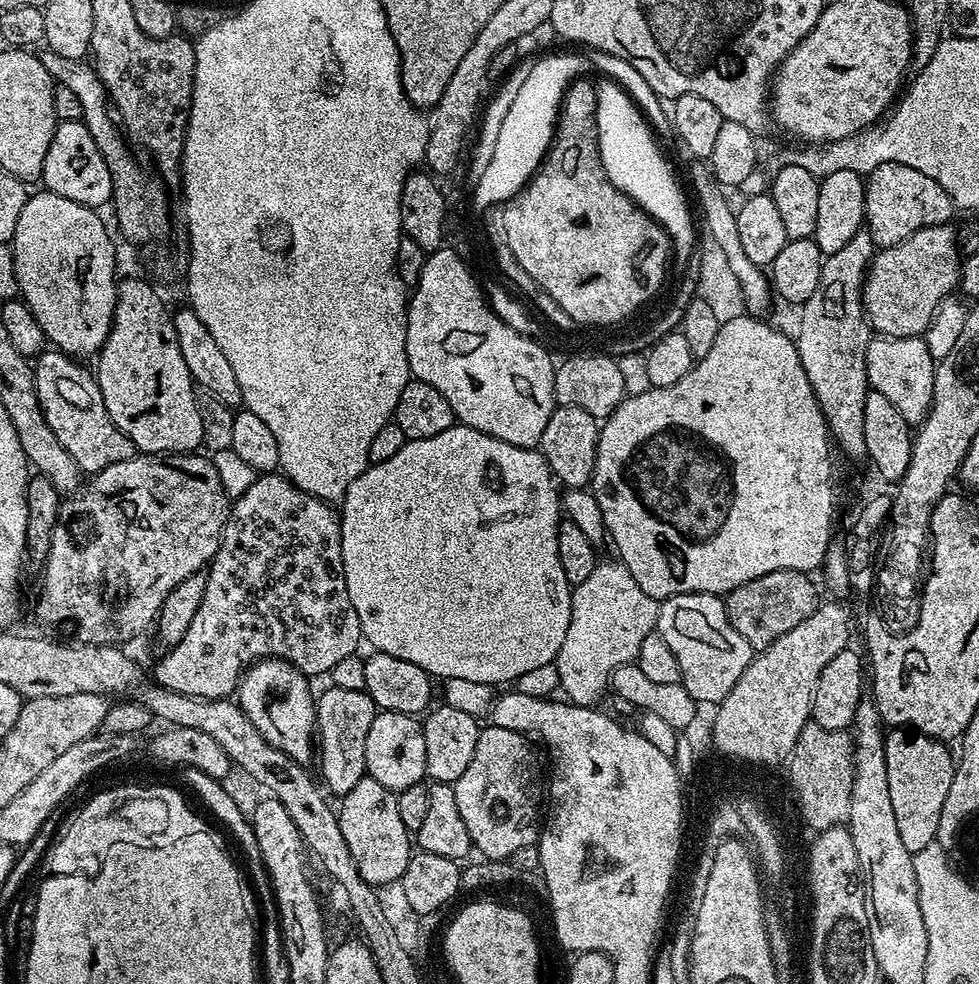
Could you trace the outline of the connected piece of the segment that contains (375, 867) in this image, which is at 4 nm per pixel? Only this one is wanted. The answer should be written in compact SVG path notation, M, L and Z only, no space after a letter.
M366 774L341 797L338 818L343 837L363 880L375 888L382 887L382 884L397 883L409 865L412 853L412 833L400 815L397 795Z

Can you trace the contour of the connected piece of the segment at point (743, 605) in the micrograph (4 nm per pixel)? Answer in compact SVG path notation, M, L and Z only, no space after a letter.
M783 568L762 574L750 582L742 582L742 586L727 593L724 600L724 609L732 620L734 630L738 630L738 634L742 634L742 638L746 638L754 650L770 647L774 641L782 638L782 634L786 634L786 630L794 630L798 622L806 622L806 618L814 614L818 599L812 579L807 572Z

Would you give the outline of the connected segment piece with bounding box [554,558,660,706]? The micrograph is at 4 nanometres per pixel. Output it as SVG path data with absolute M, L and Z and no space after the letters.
M612 558L598 562L594 571L586 577L586 582L575 585L572 589L572 613L570 614L570 630L566 630L566 638L562 642L562 650L558 650L555 666L558 670L560 688L563 695L573 704L596 706L601 702L600 695L609 691L609 680L614 672L623 664L635 661L646 634L656 631L656 619L660 613L660 604L638 582L634 582L634 574L621 564L619 559Z

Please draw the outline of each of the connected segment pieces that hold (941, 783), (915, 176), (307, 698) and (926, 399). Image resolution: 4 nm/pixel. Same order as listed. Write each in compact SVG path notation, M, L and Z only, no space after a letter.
M892 728L885 735L884 749L886 750L886 778L890 782L890 802L894 805L894 822L898 822L898 835L902 837L902 842L906 846L906 850L915 854L918 850L922 850L926 846L934 843L936 831L938 830L938 818L942 818L942 802L946 802L946 793L950 790L950 782L952 781L952 773L954 771L954 756L948 753L949 745L947 743L935 740L933 736L924 736L920 732L914 732L906 728Z
M886 162L869 172L865 181L866 210L864 223L877 249L898 246L906 238L913 236L920 228L951 221L954 205L950 194L926 174L902 166L902 162Z
M269 658L255 661L245 671L244 675L240 677L238 685L238 703L240 708L246 714L246 718L250 718L250 722L254 722L258 734L262 734L262 738L266 738L266 742L270 742L270 746L282 750L282 754L294 758L302 765L307 765L311 756L313 759L314 737L316 736L317 697L314 692L312 696L312 688L308 684L311 684L309 677L300 672L288 660Z
M923 335L882 336L869 339L866 350L866 378L871 391L884 395L906 418L909 426L919 426L928 416L934 394L934 356Z

